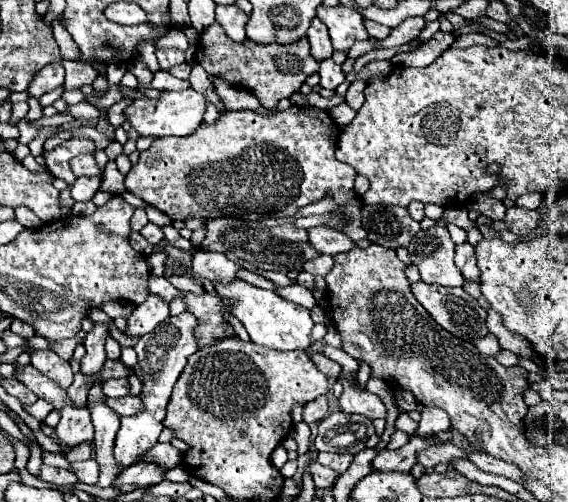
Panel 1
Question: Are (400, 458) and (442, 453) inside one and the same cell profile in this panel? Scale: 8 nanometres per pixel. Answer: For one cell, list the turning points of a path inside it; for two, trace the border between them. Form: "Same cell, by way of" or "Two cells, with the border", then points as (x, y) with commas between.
Two cells, with the border (416, 462), (416, 454), (420, 453), (422, 450), (425, 450), (427, 447), (432, 446), (432, 444)

